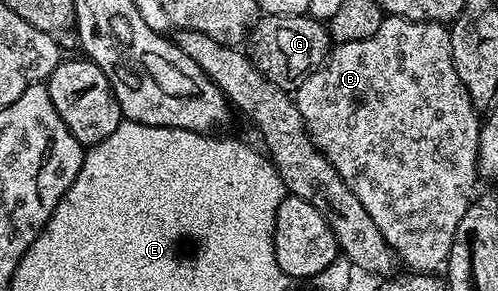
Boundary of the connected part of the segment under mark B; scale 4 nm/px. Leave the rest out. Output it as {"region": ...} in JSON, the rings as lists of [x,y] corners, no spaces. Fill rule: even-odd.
{"region":[[[387,16],[381,22],[381,30],[377,30],[373,38],[365,38],[361,42],[335,44],[327,61],[312,76],[305,78],[305,82],[301,82],[299,88],[294,89],[293,99],[297,110],[301,110],[303,124],[307,127],[315,147],[337,170],[337,174],[347,183],[349,190],[357,194],[361,206],[369,210],[369,218],[377,222],[377,230],[381,230],[385,242],[395,251],[396,257],[402,263],[404,260],[410,271],[438,273],[446,265],[449,250],[453,246],[453,238],[457,234],[457,226],[461,226],[461,218],[465,218],[467,208],[476,195],[475,179],[480,179],[481,176],[479,171],[481,116],[475,103],[469,98],[469,90],[465,90],[461,78],[457,78],[451,49],[450,27],[440,24],[437,20],[407,20],[403,16]]]}

